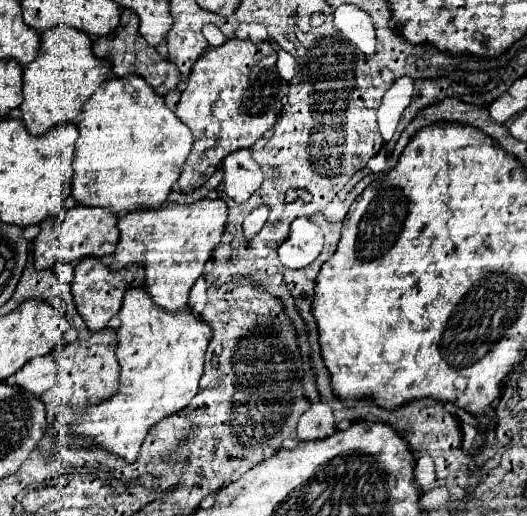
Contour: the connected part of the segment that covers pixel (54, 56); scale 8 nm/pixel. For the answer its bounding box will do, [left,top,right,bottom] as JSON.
[20,24,110,136]

